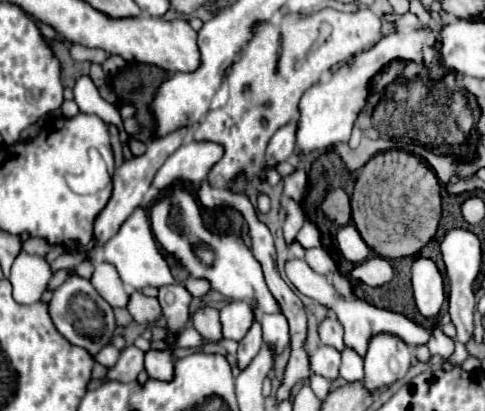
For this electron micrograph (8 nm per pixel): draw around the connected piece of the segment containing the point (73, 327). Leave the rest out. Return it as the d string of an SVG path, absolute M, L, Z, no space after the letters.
M71 275L61 287L55 289L53 299L49 301L49 313L57 331L67 337L73 345L85 347L89 353L97 353L105 343L111 341L115 331L115 319L111 305L99 297L93 285L77 275Z

